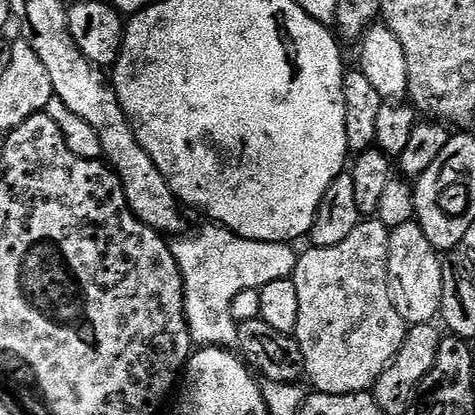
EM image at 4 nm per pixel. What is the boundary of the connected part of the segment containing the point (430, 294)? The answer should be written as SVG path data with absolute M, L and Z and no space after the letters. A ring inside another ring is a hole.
M407 221L391 231L387 283L390 285L394 308L410 326L430 323L440 314L443 295L442 267L442 258L435 247L429 244L417 221Z

